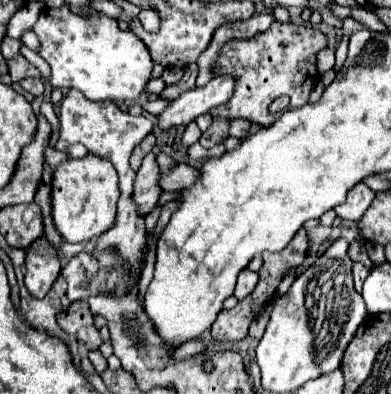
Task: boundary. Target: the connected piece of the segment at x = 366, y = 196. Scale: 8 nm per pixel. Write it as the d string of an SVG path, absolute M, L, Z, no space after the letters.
M357 184L353 190L349 190L347 200L335 208L337 216L345 220L361 220L361 216L367 212L367 208L373 202L375 192L367 184Z

